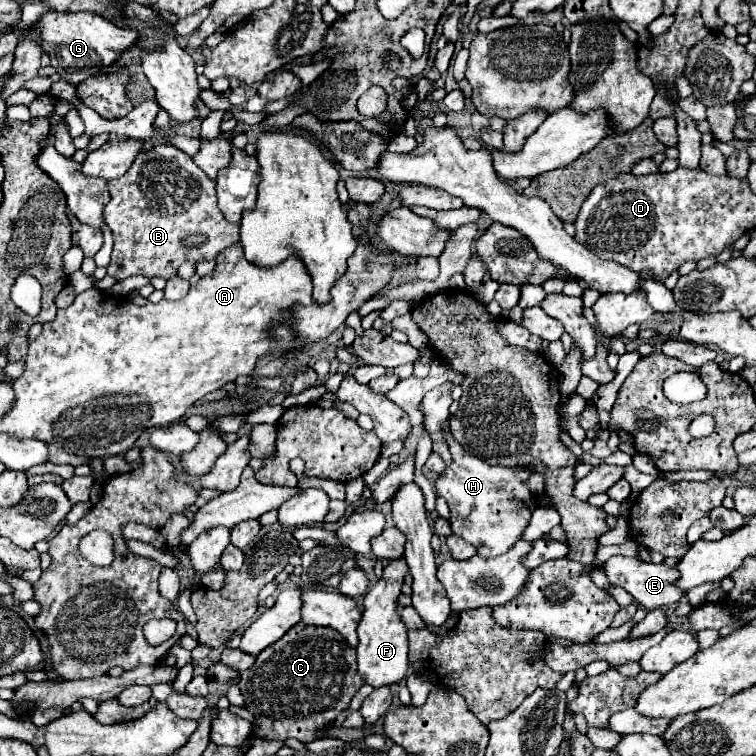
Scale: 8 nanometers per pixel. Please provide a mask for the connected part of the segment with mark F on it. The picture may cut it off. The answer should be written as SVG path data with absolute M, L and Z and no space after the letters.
M405 558L391 560L383 570L381 580L365 594L365 610L363 610L359 628L357 628L357 634L359 634L359 646L357 646L359 668L357 668L357 672L361 674L365 684L369 684L373 688L397 684L407 676L407 670L409 670L407 626L401 622L399 612L397 612L397 596L401 594L403 576L407 574L407 570L409 568L405 564Z

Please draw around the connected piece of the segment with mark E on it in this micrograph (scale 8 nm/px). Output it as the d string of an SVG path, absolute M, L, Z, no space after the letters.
M613 556L605 562L605 574L611 580L613 586L625 588L641 606L647 610L655 610L661 606L671 606L677 604L683 596L683 590L677 586L679 580L679 570L669 568L665 564L651 564L643 562L639 558L625 558L625 556Z

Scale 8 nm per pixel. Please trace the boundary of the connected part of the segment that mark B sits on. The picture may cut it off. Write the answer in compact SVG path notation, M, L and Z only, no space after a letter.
M157 144L145 152L141 152L133 166L121 178L109 180L109 194L111 202L105 206L103 216L105 224L113 232L113 254L107 272L119 280L141 274L151 279L153 276L171 278L177 268L187 262L201 262L201 260L215 260L215 256L239 242L239 224L231 224L225 220L223 212L217 208L215 196L215 182L179 148L171 144Z

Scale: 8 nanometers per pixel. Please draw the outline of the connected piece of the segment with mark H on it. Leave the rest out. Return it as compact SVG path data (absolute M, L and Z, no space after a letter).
M449 422L443 424L443 436L449 444L449 452L451 452L453 462L443 474L437 476L435 490L437 490L439 496L443 496L447 500L447 504L451 508L449 524L451 524L453 534L457 534L457 536L465 538L467 542L471 542L477 548L477 554L483 556L483 558L493 558L493 556L499 556L499 554L507 552L523 536L523 530L527 528L533 510L539 506L537 494L533 494L527 486L527 478L531 476L531 468L529 466L511 466L511 468L491 466L491 464L483 462L481 458L475 458L473 454L465 452L463 446L453 438Z

